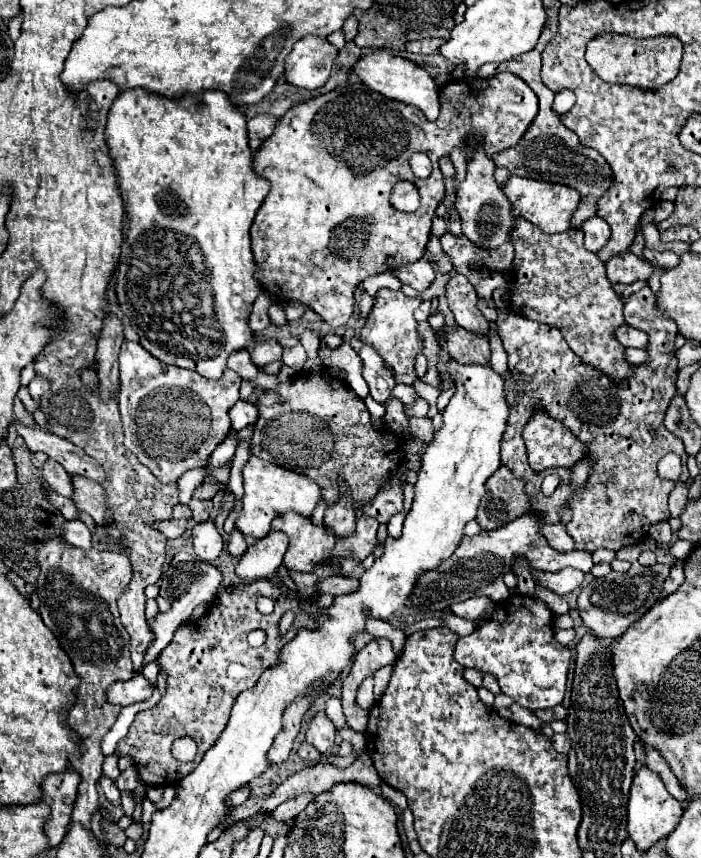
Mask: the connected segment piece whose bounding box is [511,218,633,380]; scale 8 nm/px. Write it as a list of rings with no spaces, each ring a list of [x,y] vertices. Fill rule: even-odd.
[[[519,218],[511,234],[515,246],[513,260],[513,280],[511,280],[511,310],[519,316],[531,318],[535,322],[555,326],[565,336],[565,342],[575,350],[575,354],[585,362],[615,380],[625,380],[633,374],[633,366],[625,360],[625,348],[615,340],[613,332],[623,326],[623,300],[615,294],[611,282],[605,274],[605,264],[583,246],[583,234],[569,230],[563,234],[545,234],[535,224]]]

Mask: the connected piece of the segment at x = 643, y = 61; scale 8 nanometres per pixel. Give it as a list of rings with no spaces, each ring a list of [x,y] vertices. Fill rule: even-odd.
[[[599,34],[587,44],[585,60],[605,82],[623,82],[643,88],[657,88],[677,76],[683,46],[675,36],[663,38],[629,38],[623,34]]]

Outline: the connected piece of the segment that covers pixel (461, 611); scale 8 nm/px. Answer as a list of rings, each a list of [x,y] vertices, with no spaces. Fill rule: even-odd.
[[[469,598],[465,602],[451,606],[451,612],[465,620],[477,620],[481,616],[481,612],[489,606],[489,602],[491,602],[489,598]]]

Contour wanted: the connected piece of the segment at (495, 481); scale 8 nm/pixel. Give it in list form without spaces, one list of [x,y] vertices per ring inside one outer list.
[[[501,466],[491,476],[491,480],[487,480],[487,490],[491,494],[483,496],[475,518],[481,530],[489,532],[499,528],[531,510],[531,500],[523,492],[523,486],[523,480],[515,478],[513,472],[505,466]]]

